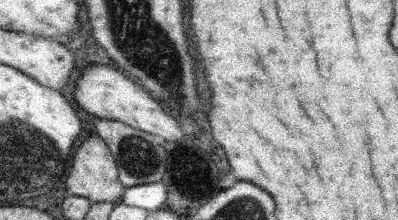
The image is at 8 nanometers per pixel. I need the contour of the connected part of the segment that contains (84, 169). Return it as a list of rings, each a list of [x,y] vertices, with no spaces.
[[[96,135],[92,141],[86,141],[75,155],[71,173],[67,178],[67,191],[70,191],[68,195],[80,196],[93,203],[122,203],[127,187],[121,182],[119,172],[117,158],[114,157],[110,146]]]

